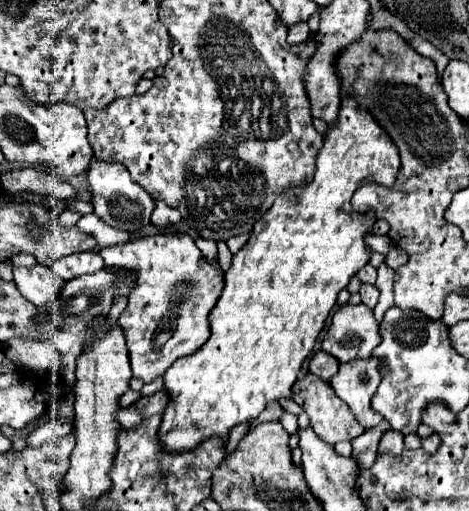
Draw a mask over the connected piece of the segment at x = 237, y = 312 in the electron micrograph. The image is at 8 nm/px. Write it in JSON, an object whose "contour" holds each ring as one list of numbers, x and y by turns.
{"contour":[[343,97,337,127,325,133,325,145,317,153,313,181,303,189,279,195,273,207,255,223,247,245,233,255,233,265,225,273,227,283,223,293,209,313,211,337,189,357,177,359,165,373,165,389,171,401,161,415,157,437,167,453,191,451,211,437,225,441,235,425,257,419,271,401,291,399,297,373,313,351,315,339,337,303,339,291,369,261,363,235,373,227,375,217,373,213,359,215,351,211,351,197,367,181,393,185,397,171,399,153,389,135,371,115,359,113,351,97]]}

